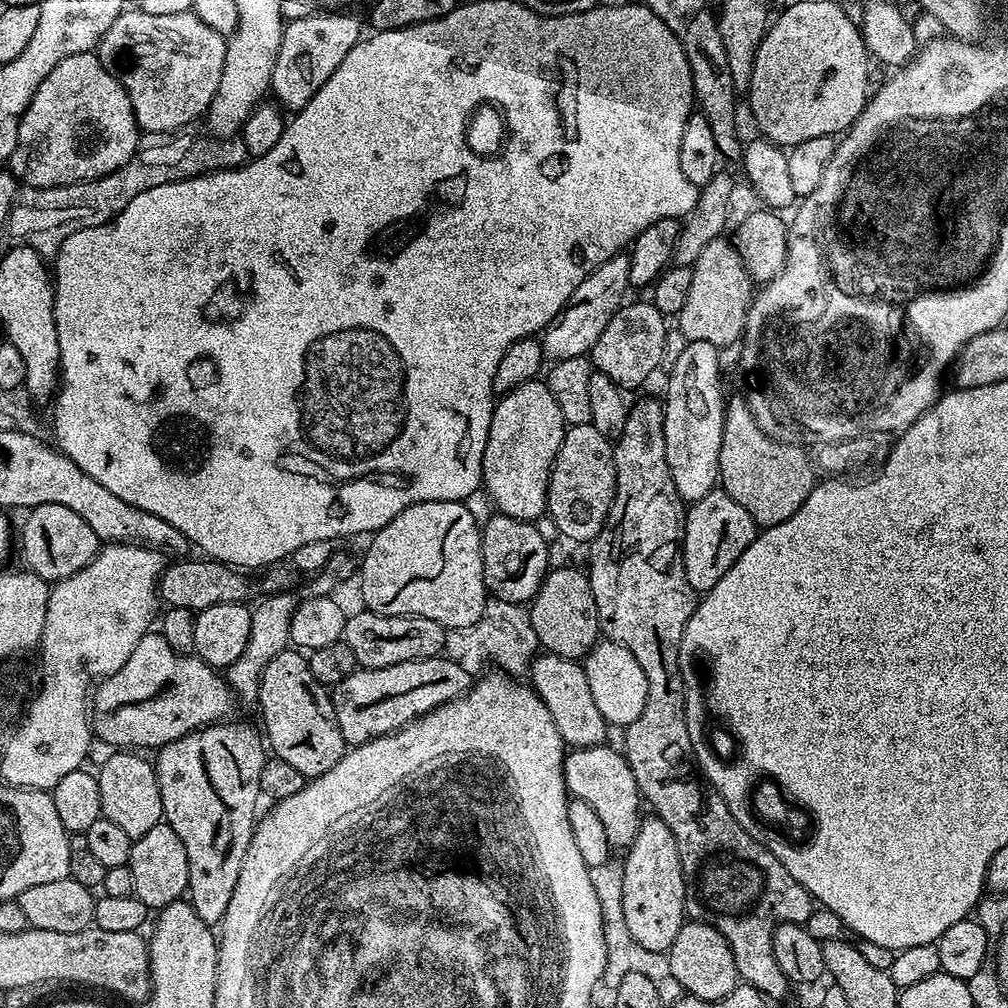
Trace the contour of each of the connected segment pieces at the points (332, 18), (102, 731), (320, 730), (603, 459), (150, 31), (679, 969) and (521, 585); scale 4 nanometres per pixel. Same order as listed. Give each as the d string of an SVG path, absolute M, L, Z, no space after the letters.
M317 12L315 16L300 17L285 23L282 47L278 49L278 59L274 62L270 89L281 109L292 114L300 112L306 102L310 102L310 98L322 90L322 82L326 82L326 78L330 78L330 74L342 66L342 58L346 58L352 47L360 43L360 20L349 12Z
M149 630L134 646L134 654L112 676L105 676L95 685L94 695L90 700L90 723L95 739L116 744L120 750L157 750L165 744L182 738L188 732L198 728L207 728L209 724L227 721L232 712L234 693L228 687L227 679L217 669L212 668L199 656L183 656L170 650L170 642L159 631Z
M303 651L280 652L270 666L266 666L260 679L259 704L260 716L264 719L262 732L271 755L294 766L298 774L305 778L321 776L344 757L346 745L342 730L338 730L329 689L310 674L308 657Z
M573 424L565 431L564 441L552 463L548 479L547 515L568 540L590 542L602 530L616 493L616 467L613 441L591 424Z
M125 10L120 13L120 17L114 22L114 26L110 26L110 30L106 30L106 34L101 38L98 55L102 66L106 66L106 70L110 70L122 82L122 86L130 98L130 106L134 110L136 126L141 133L163 132L165 134L172 134L177 130L187 129L184 127L191 120L198 119L200 115L201 119L207 113L210 102L218 90L218 82L222 82L222 66L226 62L227 49L228 41L226 37L218 34L218 30L210 30L210 26L206 26L206 22L202 22L202 18L198 18L191 11L183 12L182 14L146 14L139 10Z
M710 922L683 924L678 930L678 938L674 938L666 955L674 978L678 978L681 989L687 995L703 1000L724 1000L736 989L738 977L734 966L734 954L726 937Z
M492 514L488 521L483 521L480 534L482 546L482 566L484 567L484 584L495 599L502 602L514 602L527 605L536 596L542 586L544 575L550 570L548 564L548 544L535 523L526 520L515 520L509 516Z

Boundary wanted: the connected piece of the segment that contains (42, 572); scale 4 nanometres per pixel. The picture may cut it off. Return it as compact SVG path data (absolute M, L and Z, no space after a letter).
M43 504L31 509L18 532L18 548L24 551L27 571L49 582L55 582L82 570L100 551L102 542L90 530L90 522L66 506Z

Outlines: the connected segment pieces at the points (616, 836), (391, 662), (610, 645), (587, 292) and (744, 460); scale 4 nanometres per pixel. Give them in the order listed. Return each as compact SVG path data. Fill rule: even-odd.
M609 746L577 748L564 758L564 781L572 796L582 798L594 806L602 826L606 826L606 838L613 849L627 849L634 842L642 819L642 797L638 782L630 770L623 751L616 752Z
M359 610L351 613L344 627L344 641L354 650L357 665L362 668L394 666L398 662L414 662L438 656L444 652L446 629L431 618L421 616L383 616L377 612Z
M601 639L585 656L583 665L590 685L590 694L593 695L604 720L618 728L631 725L638 715L642 714L648 698L646 674L634 654L613 640Z
M621 254L612 256L598 270L594 270L570 294L566 307L560 309L547 328L542 333L542 343L544 355L549 361L555 362L566 358L578 358L588 356L592 351L594 342L602 335L602 330L606 330L606 322L614 318L614 314L625 303L624 291L629 291L628 274L630 272L630 262L627 255Z
M729 399L724 409L722 450L718 454L719 487L761 529L778 526L800 509L818 483L813 457L803 450L799 443L785 442L765 433L743 399Z

